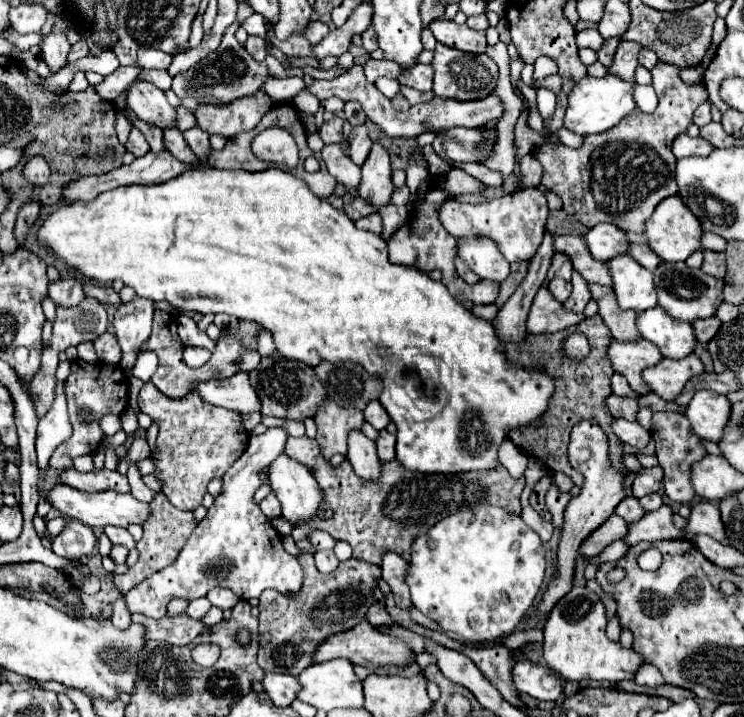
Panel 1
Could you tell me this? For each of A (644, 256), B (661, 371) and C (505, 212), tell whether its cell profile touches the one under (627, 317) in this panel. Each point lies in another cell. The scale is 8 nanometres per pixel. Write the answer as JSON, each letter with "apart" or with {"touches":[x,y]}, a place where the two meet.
{"A":"apart","B":"apart","C":"apart"}

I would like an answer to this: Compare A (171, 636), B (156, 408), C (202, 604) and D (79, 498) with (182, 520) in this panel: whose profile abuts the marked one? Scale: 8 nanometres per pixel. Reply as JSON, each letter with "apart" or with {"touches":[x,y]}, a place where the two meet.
{"A":"apart","B":{"touches":[173,504]},"C":"apart","D":{"touches":[148,515]}}

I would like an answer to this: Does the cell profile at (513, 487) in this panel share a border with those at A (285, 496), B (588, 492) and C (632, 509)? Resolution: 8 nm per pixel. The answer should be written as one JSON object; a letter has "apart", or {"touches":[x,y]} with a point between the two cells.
{"A":{"touches":[321,492]},"B":"apart","C":"apart"}

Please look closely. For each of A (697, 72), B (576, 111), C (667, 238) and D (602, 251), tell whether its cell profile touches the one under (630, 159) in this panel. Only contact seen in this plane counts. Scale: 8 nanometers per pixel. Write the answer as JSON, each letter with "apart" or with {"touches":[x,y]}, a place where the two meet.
{"A":{"touches":[684,80]},"B":{"touches":[613,126]},"C":{"touches":[654,209]},"D":{"touches":[608,222]}}

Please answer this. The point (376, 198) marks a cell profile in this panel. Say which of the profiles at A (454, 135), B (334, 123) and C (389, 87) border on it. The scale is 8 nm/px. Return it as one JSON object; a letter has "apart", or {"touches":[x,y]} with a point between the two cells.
{"A":"apart","B":"apart","C":"apart"}

